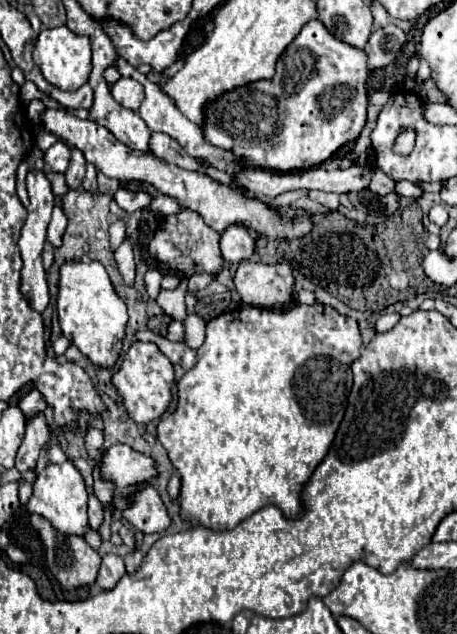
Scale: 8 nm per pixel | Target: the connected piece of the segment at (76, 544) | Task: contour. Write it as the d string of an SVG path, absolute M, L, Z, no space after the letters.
M31 515L31 525L41 535L41 541L45 545L47 567L51 569L51 573L55 575L55 579L65 589L73 589L73 587L83 587L83 585L95 583L97 571L99 571L99 565L101 565L101 557L99 557L99 553L95 549L91 549L87 545L87 541L83 537L59 533L59 531L55 531L55 527L51 527L51 523L47 523L47 519L43 519L39 515Z

